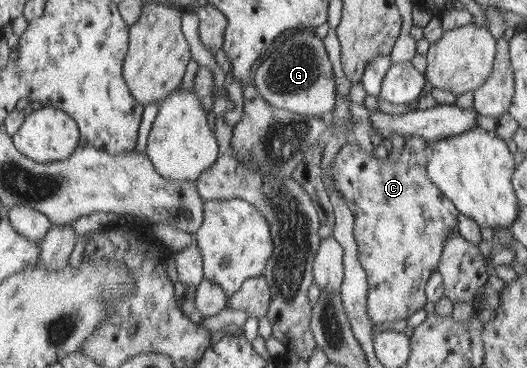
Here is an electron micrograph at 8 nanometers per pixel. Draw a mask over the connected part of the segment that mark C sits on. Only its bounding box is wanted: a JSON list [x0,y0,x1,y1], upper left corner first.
[329,135,460,324]

